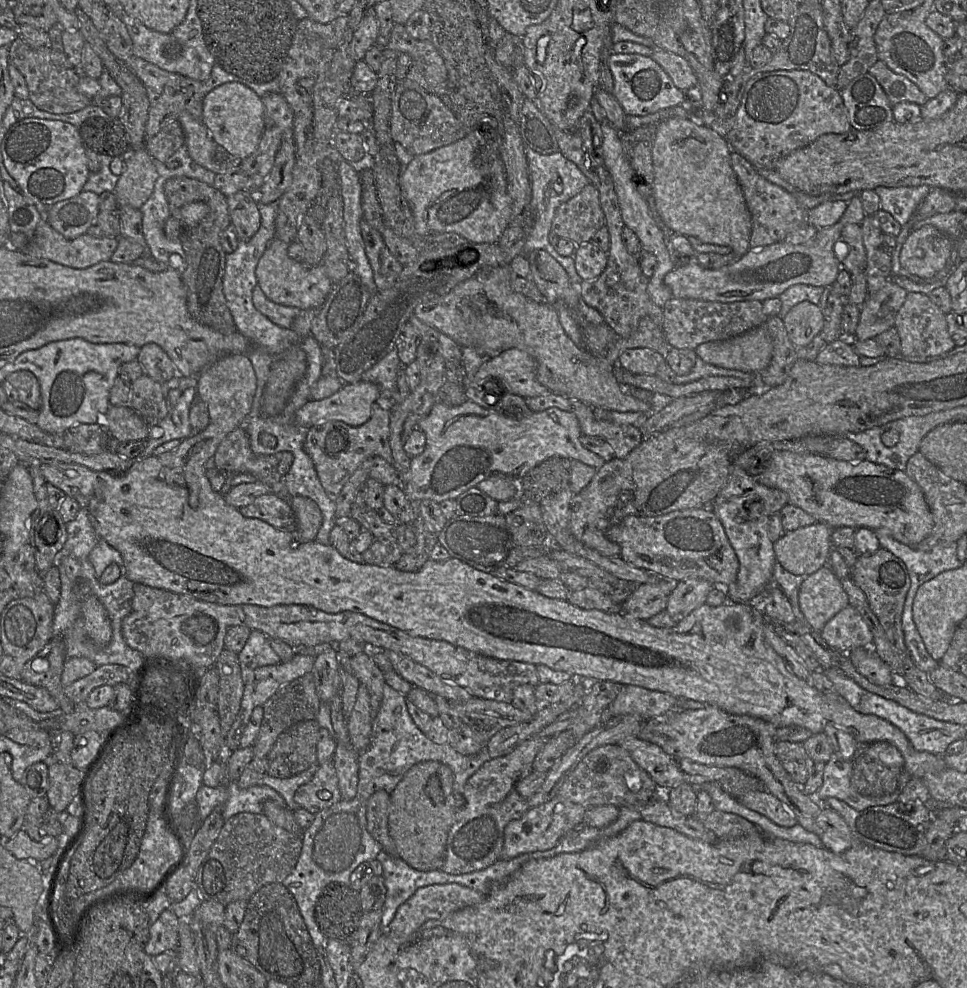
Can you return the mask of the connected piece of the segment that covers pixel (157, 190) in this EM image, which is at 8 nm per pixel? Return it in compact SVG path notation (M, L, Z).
M160 177L158 182L155 182L153 193L139 209L142 213L142 230L147 245L146 254L157 262L165 263L169 268L183 273L186 269L186 256L181 238L169 239L164 231L171 216L164 192L168 179L170 178Z

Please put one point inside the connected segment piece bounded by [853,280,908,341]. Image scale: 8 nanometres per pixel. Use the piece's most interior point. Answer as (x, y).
(877, 314)

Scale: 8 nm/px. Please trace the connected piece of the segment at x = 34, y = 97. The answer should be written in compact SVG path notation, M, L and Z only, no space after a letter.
M18 37L9 45L9 57L25 78L29 99L39 109L53 114L68 114L82 110L93 103L93 100L80 92L80 77L62 50L52 47L32 47Z

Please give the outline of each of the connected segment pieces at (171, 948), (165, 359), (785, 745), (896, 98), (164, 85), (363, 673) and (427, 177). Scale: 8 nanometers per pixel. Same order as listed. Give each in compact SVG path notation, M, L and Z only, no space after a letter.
M170 909L162 911L158 919L149 927L145 952L152 957L164 952L175 952L179 923L180 919Z
M156 343L140 347L136 360L143 367L144 373L160 384L180 373L169 355Z
M780 741L775 743L774 752L784 770L798 785L803 785L810 776L814 761L801 742Z
M879 59L869 68L867 73L875 77L892 106L901 102L922 106L928 101L928 98L917 85L904 75L893 72Z
M136 56L130 58L130 67L152 96L174 93L179 90L184 77L177 73L165 71Z
M363 651L350 659L353 675L364 684L370 694L371 717L374 720L385 684L383 672L374 662L370 651Z
M480 128L446 146L416 155L403 168L400 190L413 217L418 236L456 233L471 243L497 243L511 224L511 200L503 160L499 157L475 163L479 143L490 138Z

